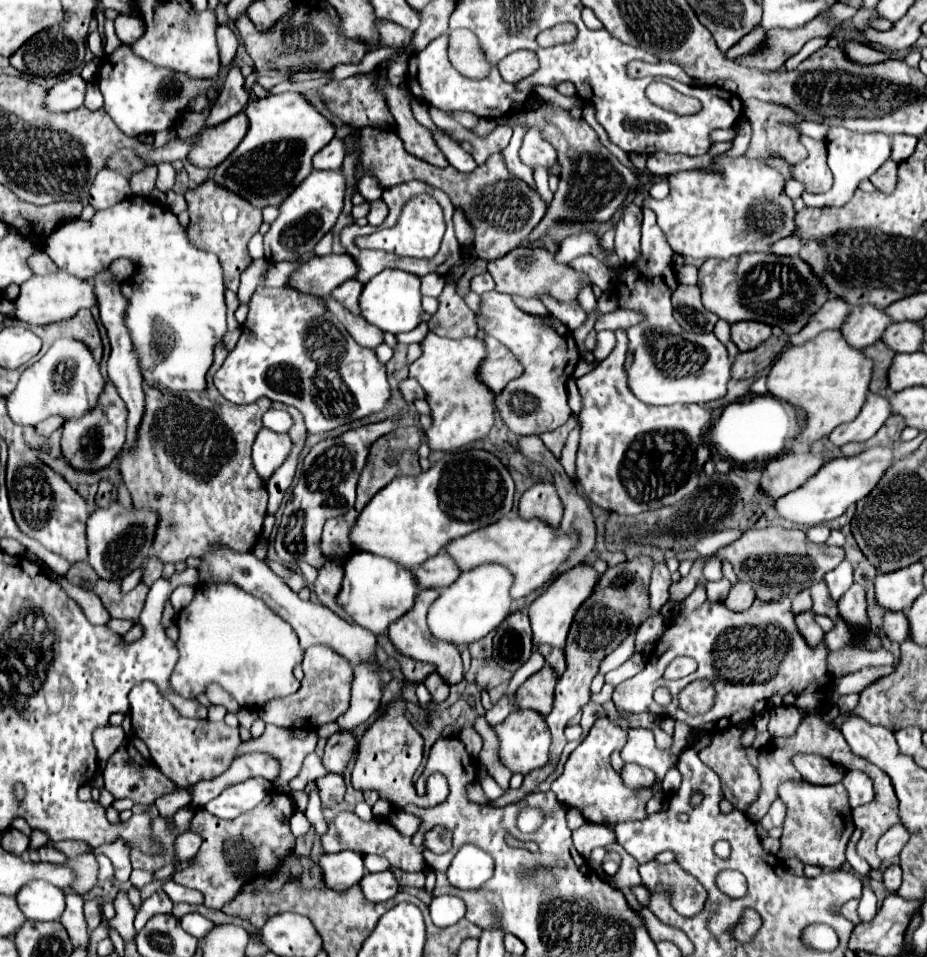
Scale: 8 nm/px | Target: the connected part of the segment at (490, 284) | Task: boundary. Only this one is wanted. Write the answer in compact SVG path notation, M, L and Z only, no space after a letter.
M486 272L486 274L478 274L472 278L472 292L476 294L484 294L488 290L494 290L494 280L492 276Z

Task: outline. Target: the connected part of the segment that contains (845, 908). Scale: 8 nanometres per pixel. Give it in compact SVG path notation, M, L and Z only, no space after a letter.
M851 899L845 904L843 904L840 908L838 908L838 912L840 916L844 916L844 918L848 918L848 920L852 920L854 924L858 924L860 920L858 920L858 900Z

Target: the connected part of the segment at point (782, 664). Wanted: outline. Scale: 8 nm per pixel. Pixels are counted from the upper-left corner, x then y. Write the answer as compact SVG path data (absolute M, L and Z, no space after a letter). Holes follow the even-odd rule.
M780 596L778 600L764 602L754 600L754 604L740 614L728 612L722 602L704 602L692 616L678 616L662 638L654 644L654 650L648 658L646 668L624 680L614 688L612 702L616 708L628 714L650 712L656 716L668 716L680 722L686 722L696 732L716 734L730 726L736 726L740 720L750 720L764 710L772 710L778 706L796 706L796 708L814 708L822 704L826 696L820 696L820 688L824 694L828 690L828 668L826 668L828 650L824 644L818 648L808 648L800 632L796 632L792 600L788 596ZM676 656L688 656L698 662L698 670L690 674L690 678L682 680L666 680L664 670ZM692 680L710 680L716 690L714 704L706 714L688 714L682 712L678 704L678 694ZM664 686L672 692L672 702L668 706L660 706L652 700L652 692Z

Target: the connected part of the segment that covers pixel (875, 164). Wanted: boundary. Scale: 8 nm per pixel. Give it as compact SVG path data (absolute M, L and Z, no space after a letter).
M830 128L826 134L828 144L828 166L834 174L834 186L824 194L808 194L802 196L804 204L810 208L822 208L822 206L844 206L856 192L858 184L866 178L870 178L888 158L892 150L892 138L880 132L852 132L846 128Z

